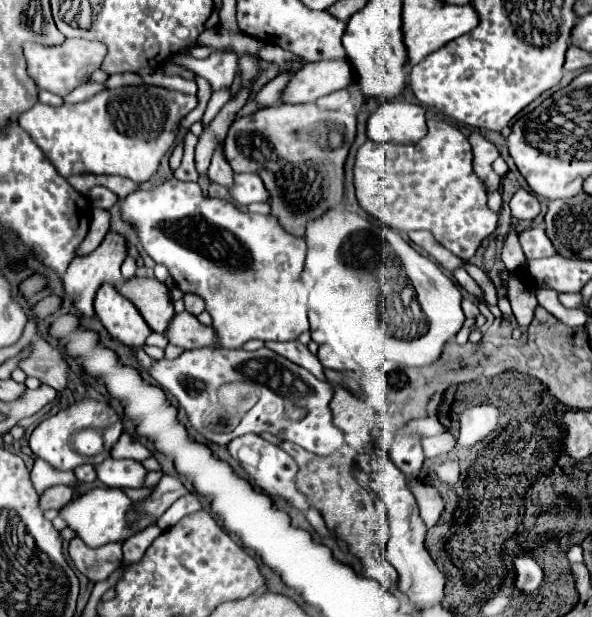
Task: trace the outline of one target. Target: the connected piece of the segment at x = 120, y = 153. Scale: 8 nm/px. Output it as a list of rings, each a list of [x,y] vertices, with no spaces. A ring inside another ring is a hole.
[[[142,83],[104,89],[76,105],[64,103],[60,107],[52,107],[36,103],[32,109],[18,115],[18,123],[30,133],[30,137],[62,177],[78,173],[104,173],[144,183],[158,171],[160,159],[172,149],[176,141],[180,121],[194,107],[196,95]]]

